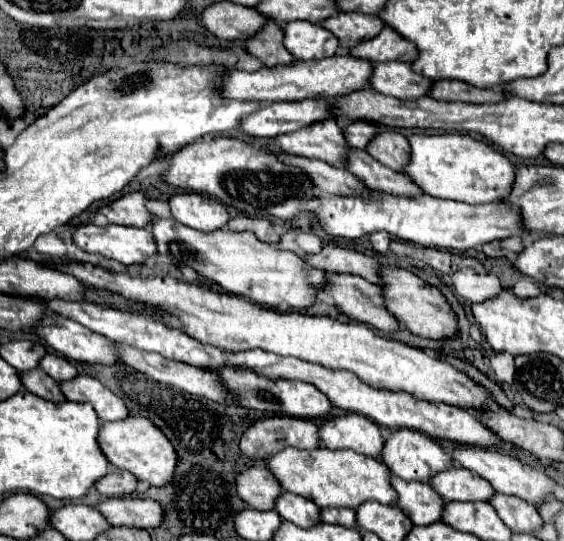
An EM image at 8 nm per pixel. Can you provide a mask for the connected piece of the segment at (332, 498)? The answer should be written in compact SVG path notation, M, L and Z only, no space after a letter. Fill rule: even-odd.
M287 447L265 461L277 481L283 485L285 491L303 495L311 499L321 509L325 507L353 507L357 509L365 501L379 501L383 505L395 505L397 493L391 485L391 469L379 459L363 457L357 453L347 451L331 451L327 447L313 449L313 451L299 451Z

